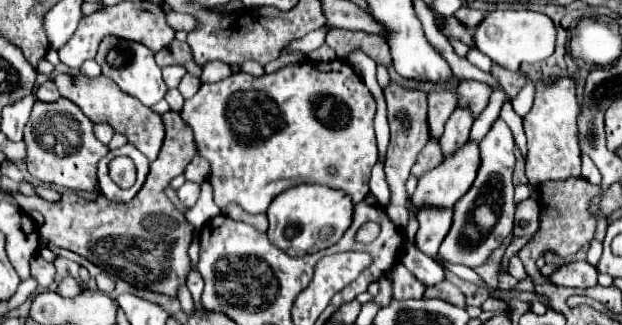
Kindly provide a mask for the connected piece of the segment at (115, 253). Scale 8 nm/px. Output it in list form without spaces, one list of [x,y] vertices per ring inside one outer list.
[[[167,111],[163,121],[167,135],[161,153],[151,163],[151,171],[143,189],[129,203],[109,201],[105,195],[99,195],[95,201],[87,201],[71,193],[63,195],[59,203],[51,203],[41,197],[17,195],[17,205],[23,211],[37,209],[45,215],[45,225],[39,229],[39,235],[47,243],[87,257],[109,275],[119,277],[133,287],[175,297],[177,287],[185,283],[185,277],[191,269],[187,249],[193,239],[193,227],[185,215],[167,199],[165,189],[171,179],[181,175],[193,161],[197,155],[197,145],[193,139],[193,129],[181,119],[179,113]]]

